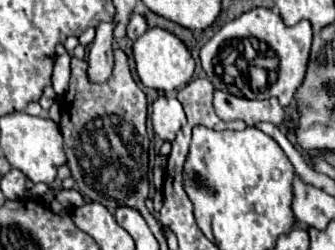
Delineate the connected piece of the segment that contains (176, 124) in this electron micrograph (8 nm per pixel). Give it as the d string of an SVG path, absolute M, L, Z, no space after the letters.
M158 97L152 103L152 127L162 141L174 141L180 127L186 123L184 109L176 97Z

